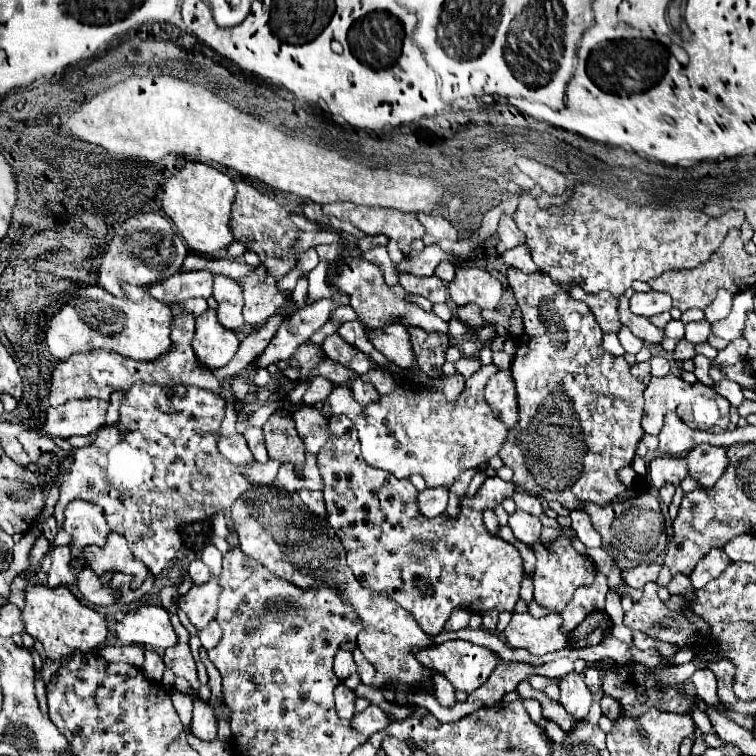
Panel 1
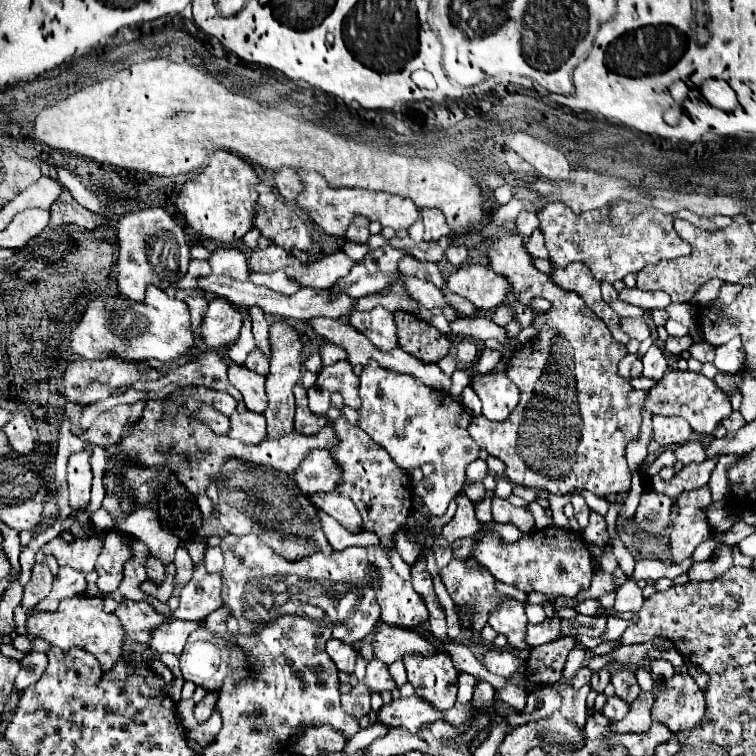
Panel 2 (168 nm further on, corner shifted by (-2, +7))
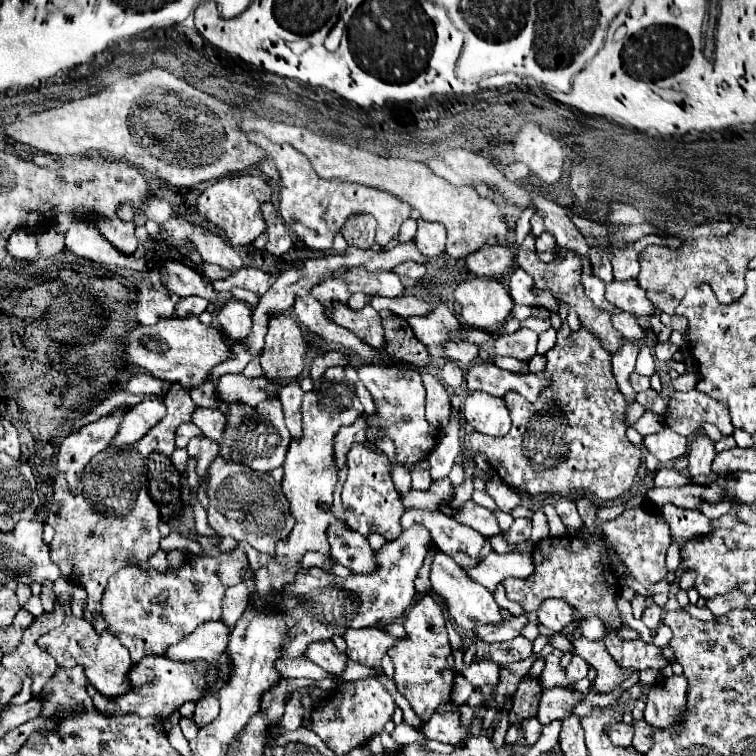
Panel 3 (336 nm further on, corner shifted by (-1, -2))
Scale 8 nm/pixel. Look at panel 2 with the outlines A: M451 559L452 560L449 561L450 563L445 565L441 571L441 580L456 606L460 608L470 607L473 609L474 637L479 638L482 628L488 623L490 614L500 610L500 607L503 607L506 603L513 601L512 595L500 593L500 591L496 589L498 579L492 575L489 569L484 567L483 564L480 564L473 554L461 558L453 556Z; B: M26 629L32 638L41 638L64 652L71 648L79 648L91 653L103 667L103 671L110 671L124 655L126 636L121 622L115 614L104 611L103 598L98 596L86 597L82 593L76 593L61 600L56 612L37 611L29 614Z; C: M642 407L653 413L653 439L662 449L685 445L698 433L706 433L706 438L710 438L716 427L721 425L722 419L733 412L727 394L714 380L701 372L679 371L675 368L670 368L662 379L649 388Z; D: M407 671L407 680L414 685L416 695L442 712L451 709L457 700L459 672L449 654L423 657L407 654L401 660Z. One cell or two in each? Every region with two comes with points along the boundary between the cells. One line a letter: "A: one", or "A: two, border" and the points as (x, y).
A: one
B: one
C: two, border (653, 415), (679, 415), (689, 424), (694, 434)
D: one

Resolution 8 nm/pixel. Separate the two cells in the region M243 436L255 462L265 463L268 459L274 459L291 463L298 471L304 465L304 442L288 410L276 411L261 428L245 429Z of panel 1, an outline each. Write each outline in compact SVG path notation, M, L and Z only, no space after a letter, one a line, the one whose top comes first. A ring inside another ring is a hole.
M288 410L276 411L261 427L269 459L291 463L300 471L305 461L305 447Z
M262 428L245 429L243 436L246 439L247 446L249 446L250 453L252 453L252 456L254 457L254 461L265 463L269 457Z

